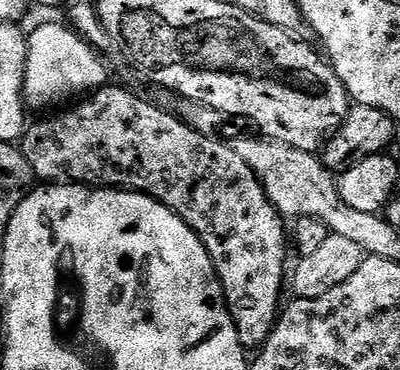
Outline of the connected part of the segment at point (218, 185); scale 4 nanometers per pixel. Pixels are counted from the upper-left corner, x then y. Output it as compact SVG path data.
M113 83L105 84L103 87L95 90L91 95L85 96L68 114L60 113L57 117L48 117L45 121L36 121L27 126L24 130L22 140L19 142L18 148L24 154L26 163L30 163L33 174L37 178L41 177L44 183L71 183L74 185L87 185L89 187L99 187L102 189L122 189L133 193L144 193L147 197L152 197L158 203L162 203L170 211L177 213L189 227L198 235L198 239L206 247L206 251L212 256L214 263L214 271L218 275L218 279L224 288L224 298L228 304L230 315L236 324L236 330L240 336L240 341L244 344L245 350L256 351L260 346L266 343L266 339L272 333L272 327L276 324L278 310L281 308L280 292L286 289L286 269L284 273L284 260L288 255L284 251L284 241L286 245L286 221L277 213L276 208L270 203L270 199L266 195L266 191L260 185L260 181L254 175L254 171L250 171L250 167L246 167L246 163L242 163L242 159L238 159L238 155L234 155L231 144L220 142L216 137L207 137L198 131L194 131L186 122L181 121L175 112L169 111L167 108L161 107L159 104L151 105L148 101L143 101L140 97L135 97L128 89L119 89Z

